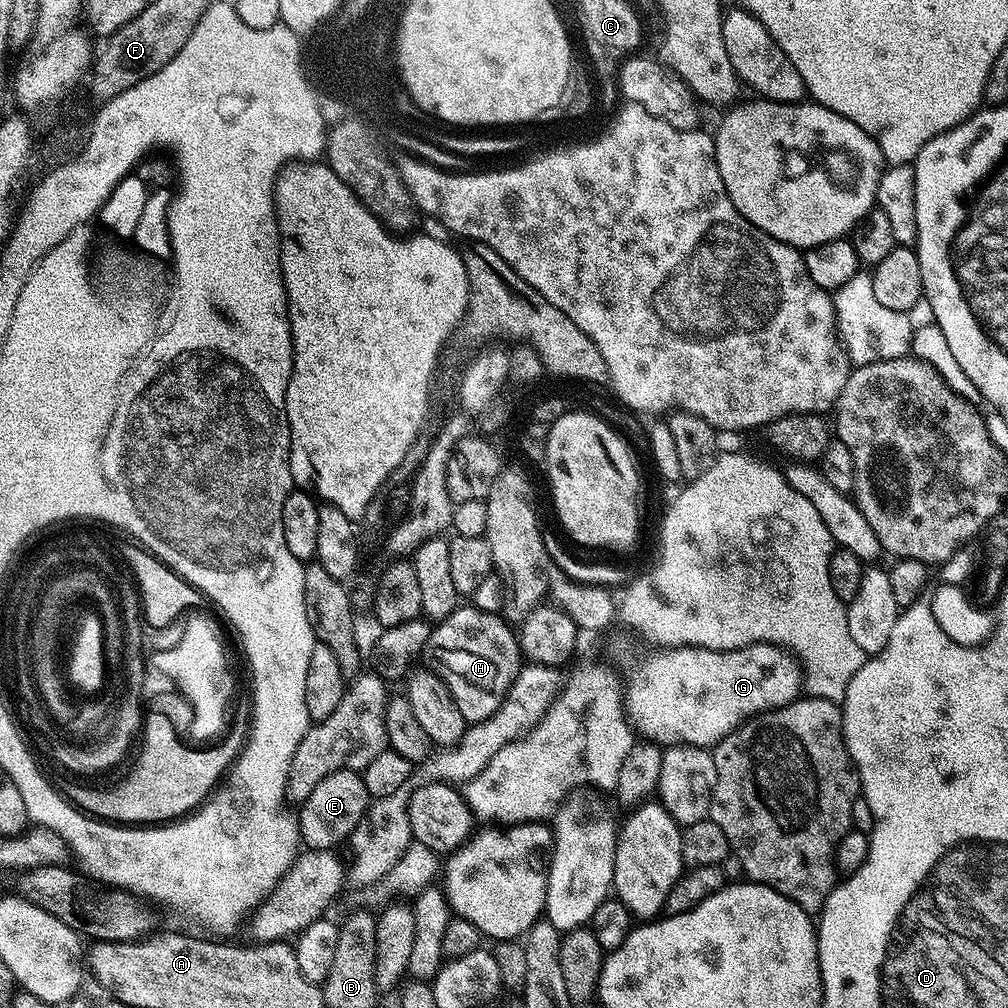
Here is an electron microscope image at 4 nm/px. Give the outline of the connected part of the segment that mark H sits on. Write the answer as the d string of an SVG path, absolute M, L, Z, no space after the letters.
M457 606L433 627L426 649L426 664L446 682L465 722L476 724L495 714L504 701L512 679L521 670L522 653L517 633L503 615L467 607Z

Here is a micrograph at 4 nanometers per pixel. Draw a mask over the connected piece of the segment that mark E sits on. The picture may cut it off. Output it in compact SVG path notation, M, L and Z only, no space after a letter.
M343 768L322 778L322 782L318 782L314 790L310 790L310 798L306 798L298 808L303 847L308 850L332 850L337 847L335 844L343 845L358 826L358 822L362 822L362 818L368 812L369 803L366 782L360 772L351 772L349 768Z

